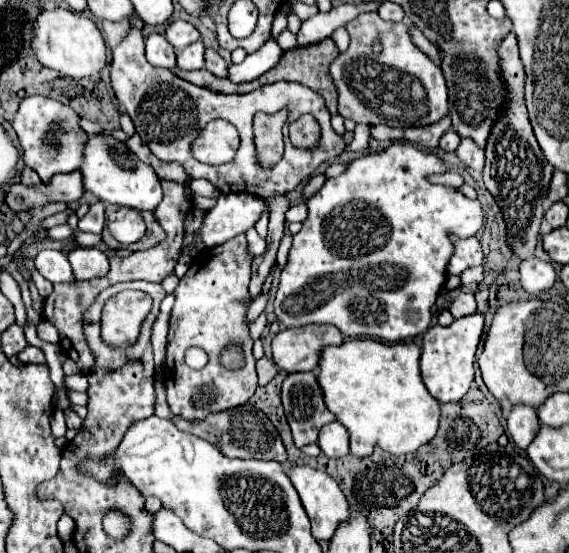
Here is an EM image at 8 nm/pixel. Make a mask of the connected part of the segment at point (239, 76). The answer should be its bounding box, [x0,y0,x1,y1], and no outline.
[229,35,281,83]

